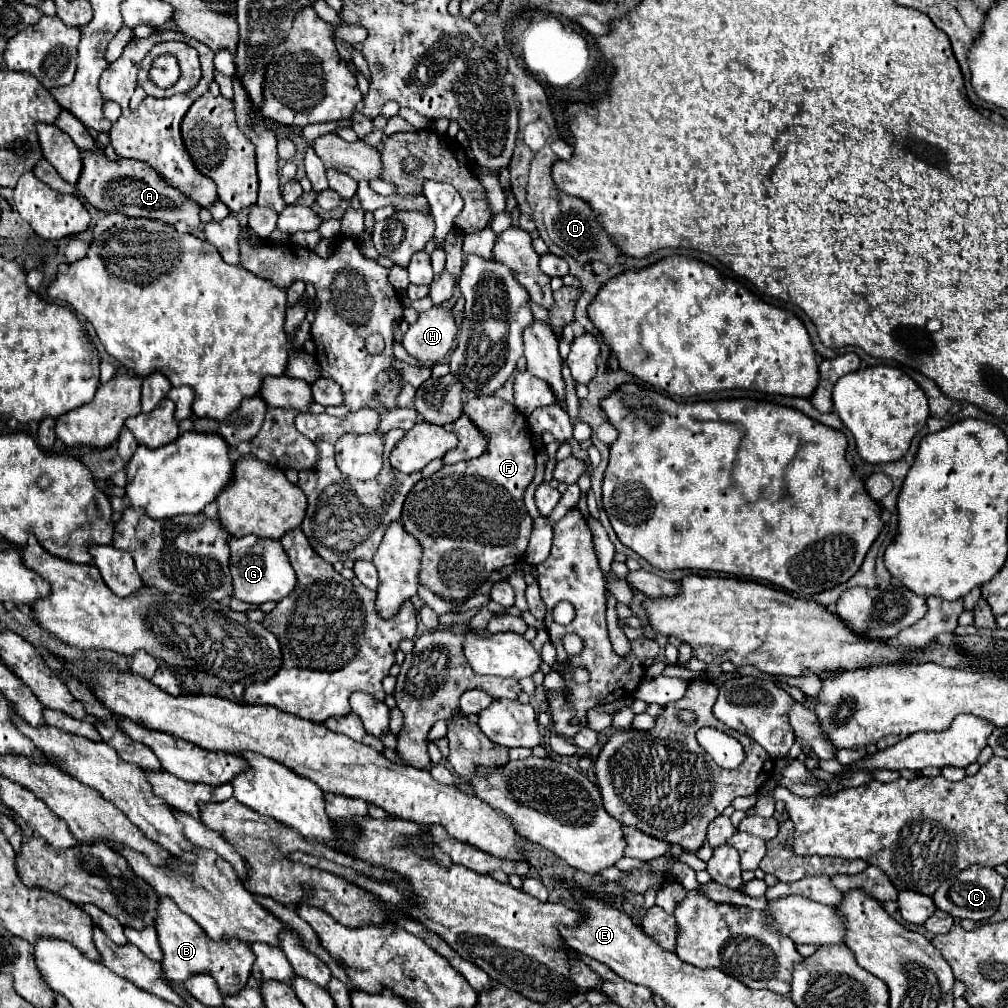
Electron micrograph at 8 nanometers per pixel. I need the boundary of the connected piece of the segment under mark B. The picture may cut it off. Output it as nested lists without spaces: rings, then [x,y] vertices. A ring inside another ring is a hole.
[[[160,897],[158,899],[158,923],[154,923],[156,933],[158,933],[158,941],[162,947],[162,971],[166,975],[166,979],[174,981],[174,983],[182,983],[186,979],[190,979],[192,975],[198,973],[210,973],[218,987],[224,991],[224,995],[228,993],[238,993],[250,973],[252,973],[252,963],[254,963],[254,955],[250,951],[250,947],[238,939],[226,939],[226,941],[214,941],[210,939],[202,927],[198,927],[198,923],[194,923],[194,919],[190,919],[188,915],[184,915],[172,899]]]

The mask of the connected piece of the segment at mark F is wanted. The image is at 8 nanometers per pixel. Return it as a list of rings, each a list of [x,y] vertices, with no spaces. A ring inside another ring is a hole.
[[[474,397],[464,403],[464,413],[482,429],[488,437],[486,451],[470,461],[444,465],[432,477],[420,479],[404,501],[402,525],[422,547],[422,563],[418,579],[434,595],[446,599],[466,599],[474,595],[486,581],[488,575],[504,565],[522,561],[528,539],[532,533],[532,517],[528,515],[522,497],[526,487],[532,483],[536,473],[536,451],[532,447],[532,433],[526,417],[508,401],[498,397]]]

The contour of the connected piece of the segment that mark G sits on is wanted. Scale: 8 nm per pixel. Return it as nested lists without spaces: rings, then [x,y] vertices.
[[[246,535],[246,537],[230,537],[228,545],[230,545],[230,577],[236,599],[246,603],[280,601],[294,589],[296,575],[280,541]]]

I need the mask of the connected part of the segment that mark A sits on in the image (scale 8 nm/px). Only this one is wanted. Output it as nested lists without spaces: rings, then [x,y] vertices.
[[[82,151],[82,175],[76,183],[80,195],[98,211],[104,213],[122,213],[128,217],[148,217],[158,223],[176,225],[178,221],[184,221],[188,227],[200,225],[200,207],[198,203],[190,201],[186,195],[182,195],[178,189],[170,187],[150,165],[134,159],[120,159],[110,161],[104,151]]]

